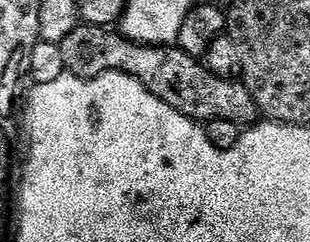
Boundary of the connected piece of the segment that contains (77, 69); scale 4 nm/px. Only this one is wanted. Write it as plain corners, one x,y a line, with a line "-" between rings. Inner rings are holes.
81,24
59,42
65,71
75,78
97,78
117,70
136,78
158,100
170,104
182,116
194,122
207,124
214,120
230,120
230,124
247,128
257,125
261,117
254,96
244,87
243,81
222,80
214,76
197,59
172,44
141,44
131,42
123,33
106,26

